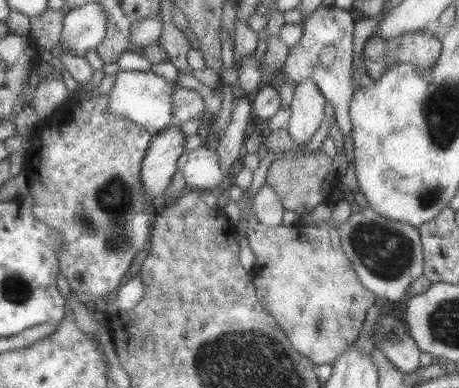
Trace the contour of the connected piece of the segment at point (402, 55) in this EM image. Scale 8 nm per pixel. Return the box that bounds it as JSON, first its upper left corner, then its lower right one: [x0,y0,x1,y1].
[363,28,441,82]

